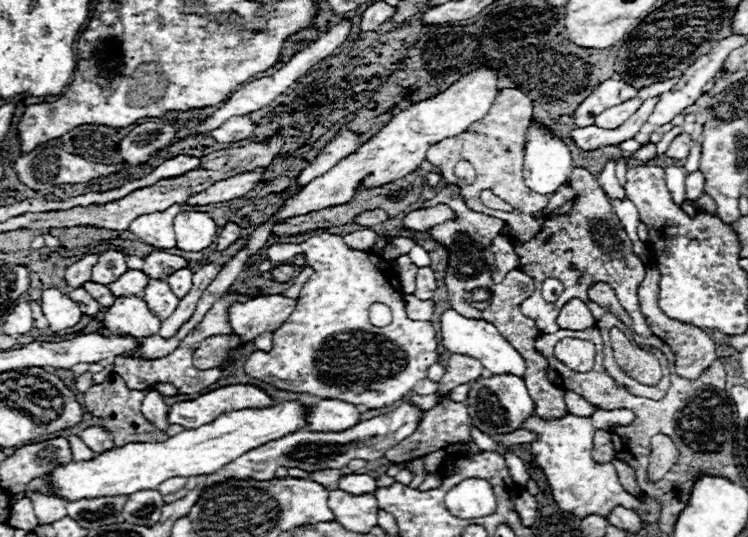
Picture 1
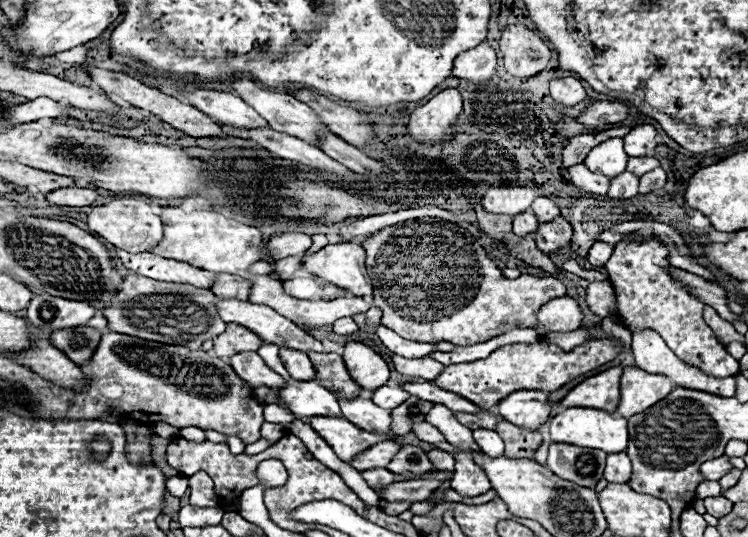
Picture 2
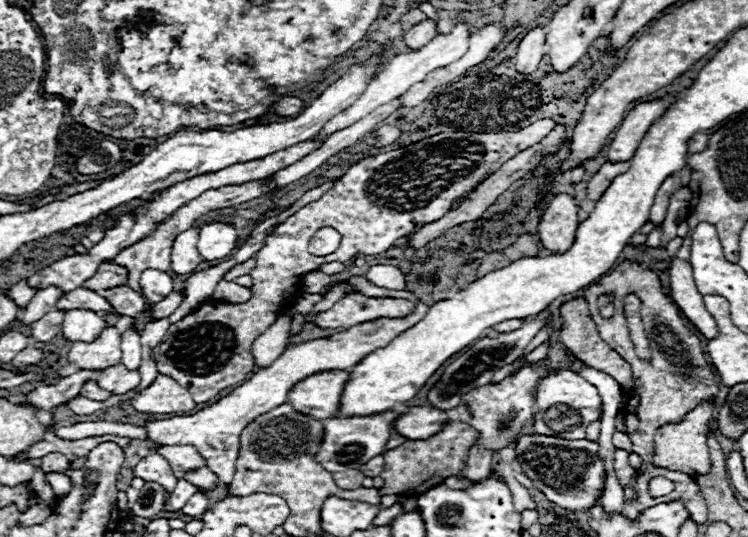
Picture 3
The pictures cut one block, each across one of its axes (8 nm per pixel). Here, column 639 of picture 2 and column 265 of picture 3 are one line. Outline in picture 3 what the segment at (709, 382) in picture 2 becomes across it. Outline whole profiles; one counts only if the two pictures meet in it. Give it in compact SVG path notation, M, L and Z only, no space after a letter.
M278 316L278 320L264 334L260 334L256 338L256 342L252 346L252 356L254 356L258 368L270 366L284 352L288 330L290 330L290 318Z

